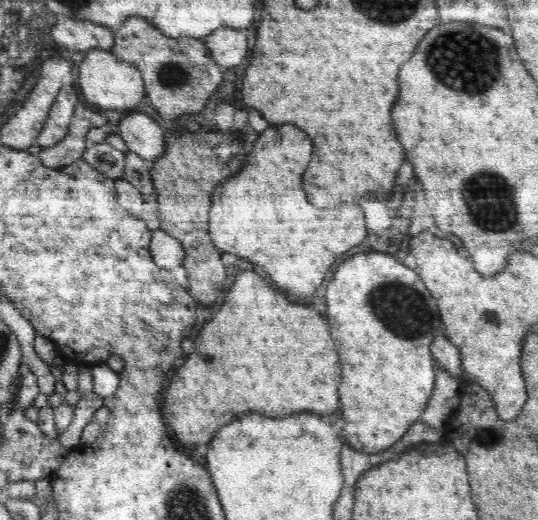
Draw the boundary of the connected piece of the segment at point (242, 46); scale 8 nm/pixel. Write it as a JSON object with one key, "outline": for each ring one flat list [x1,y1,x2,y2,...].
{"outline":[[219,30,211,32,209,36,203,38,206,47,210,50,210,55,223,70,237,68,243,64,245,56,249,54,247,50,247,38,239,30]]}

